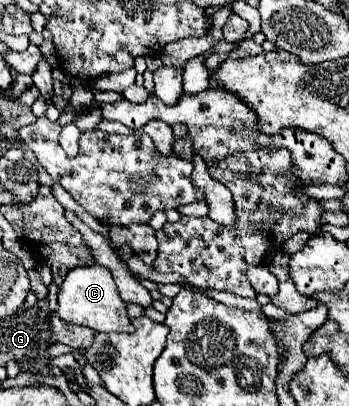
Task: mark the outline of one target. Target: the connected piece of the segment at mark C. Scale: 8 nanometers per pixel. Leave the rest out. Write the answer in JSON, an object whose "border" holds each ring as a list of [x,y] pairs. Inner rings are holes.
{"border":[[[102,265],[74,267],[74,269],[68,271],[68,275],[66,275],[66,279],[60,287],[58,311],[56,313],[66,323],[84,325],[84,327],[92,329],[94,333],[104,333],[104,331],[132,333],[134,331],[134,327],[128,319],[128,313],[126,313],[126,303],[120,299],[110,271]]]}

